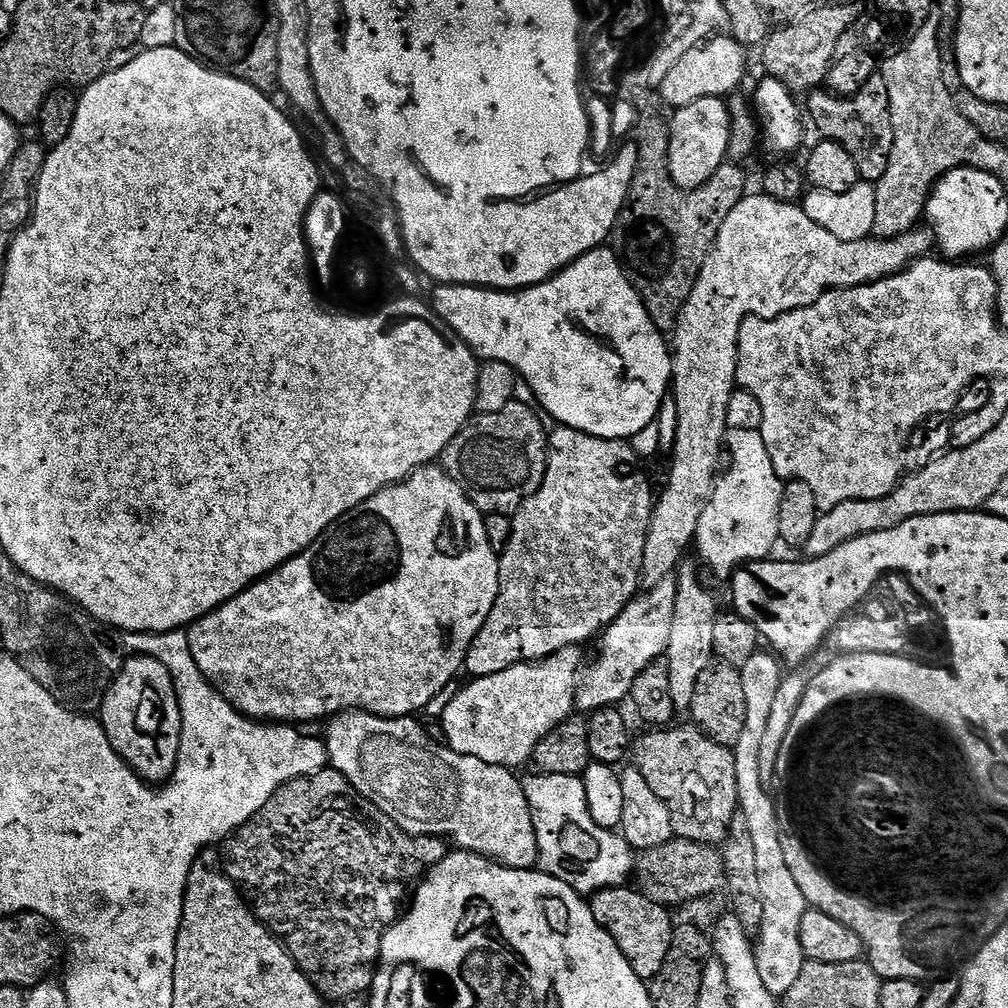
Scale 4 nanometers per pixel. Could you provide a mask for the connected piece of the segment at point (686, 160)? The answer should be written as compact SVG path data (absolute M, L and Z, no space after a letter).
M719 96L698 98L690 106L682 106L671 113L670 174L680 188L697 188L706 183L719 170L727 157L727 142L730 139L730 114L726 103Z

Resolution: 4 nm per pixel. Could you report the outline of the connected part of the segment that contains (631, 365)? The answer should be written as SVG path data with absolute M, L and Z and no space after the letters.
M601 246L590 250L582 258L578 258L573 264L562 269L556 276L550 277L549 280L543 280L532 288L493 290L490 288L477 288L467 284L436 284L433 289L430 306L434 310L434 314L438 314L438 318L442 318L442 322L446 322L446 326L450 326L452 335L457 336L463 344L468 345L481 361L497 360L498 362L504 362L506 366L512 367L517 377L523 383L525 380L528 383L529 390L536 395L537 402L535 401L535 403L541 409L544 407L556 419L555 423L557 425L573 428L598 438L628 442L640 430L654 424L659 414L659 408L670 392L672 349L665 333L660 332L658 326L654 326L654 322L650 318L638 290L634 290L634 286L628 281L628 276L624 273L624 267L620 265L620 260L611 247Z

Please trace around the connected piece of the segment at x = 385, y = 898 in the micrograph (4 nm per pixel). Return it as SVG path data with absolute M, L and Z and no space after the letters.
M315 775L301 776L300 779L294 780L291 784L287 785L286 790L275 792L272 796L272 804L274 809L276 808L276 813L273 816L261 814L250 818L246 825L247 830L233 832L230 837L231 842L223 845L222 863L224 865L224 872L232 879L234 886L240 891L241 896L244 898L244 903L248 905L248 909L284 945L284 949L294 958L294 962L300 967L305 976L314 982L319 981L319 976L324 980L328 980L331 976L339 974L340 968L336 964L345 964L346 967L352 968L352 973L348 976L349 982L352 983L351 993L353 995L363 995L366 990L364 968L370 967L369 969L371 969L373 966L379 965L380 947L384 941L384 933L396 923L402 909L405 907L410 886L415 885L425 875L430 860L427 860L424 856L416 856L415 848L418 840L414 836L405 835L400 848L396 844L384 845L358 817L351 816L346 809L340 808L340 804L342 804L341 796L324 792L324 787L318 786Z

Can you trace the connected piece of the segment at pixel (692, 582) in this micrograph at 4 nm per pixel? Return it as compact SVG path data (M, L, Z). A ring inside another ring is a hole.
M689 562L681 563L675 573L678 582L678 593L674 602L673 625L670 626L670 641L664 655L664 659L670 669L669 685L670 698L673 699L677 713L686 714L691 711L695 683L698 677L713 663L715 652L714 644L714 622L719 616L716 602L713 596L700 582L700 576L696 573L697 565Z

